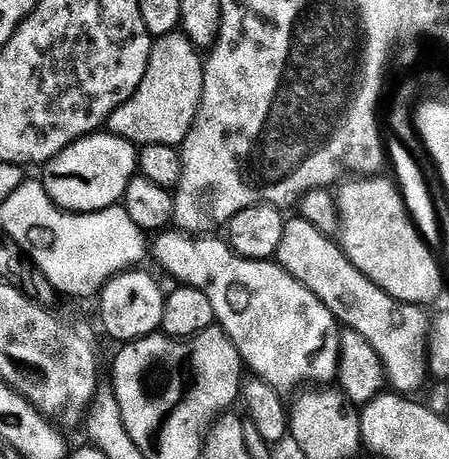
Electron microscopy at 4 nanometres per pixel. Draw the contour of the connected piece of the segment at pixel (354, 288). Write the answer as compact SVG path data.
M295 217L285 224L283 240L280 241L276 254L276 262L283 267L289 275L300 285L304 285L314 294L323 305L334 314L335 319L343 328L360 333L380 353L382 363L386 367L389 384L398 393L414 393L425 379L428 379L428 367L425 360L420 357L420 347L425 344L428 337L428 317L422 313L423 308L409 303L399 303L393 299L384 288L373 283L368 276L360 273L356 265L342 252L341 246L331 236L325 235L320 229L316 229L307 219Z

